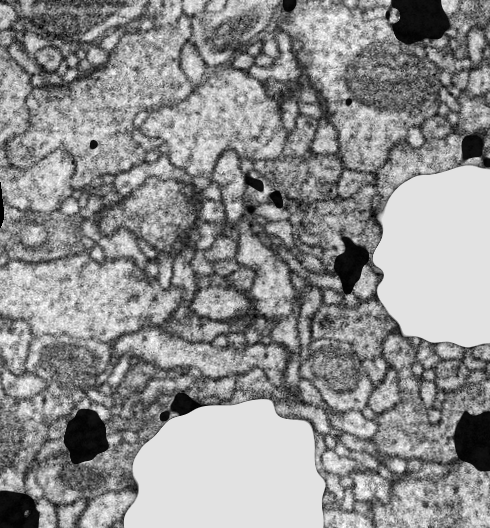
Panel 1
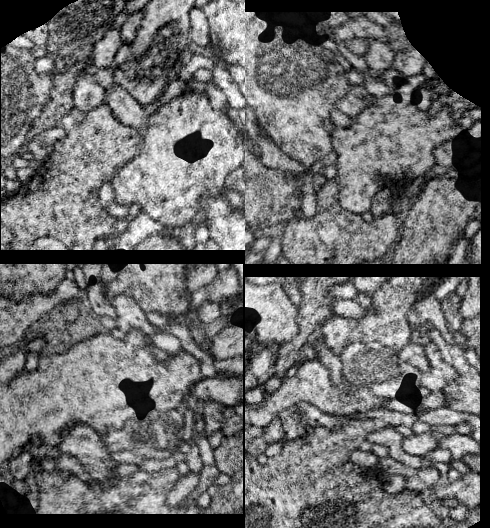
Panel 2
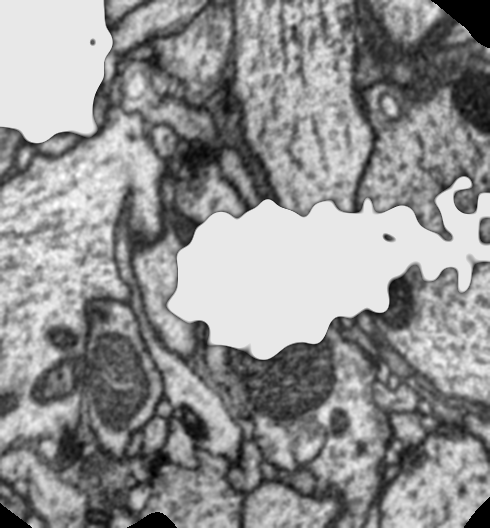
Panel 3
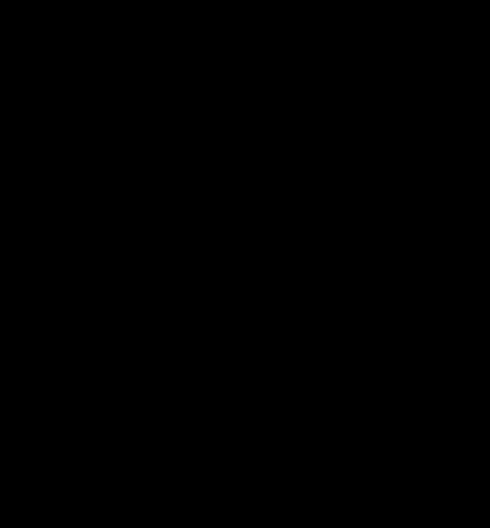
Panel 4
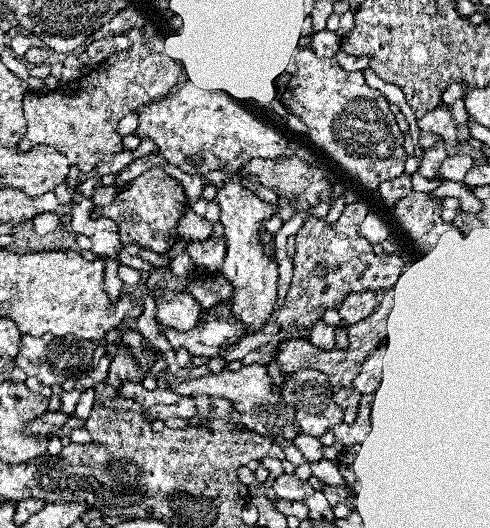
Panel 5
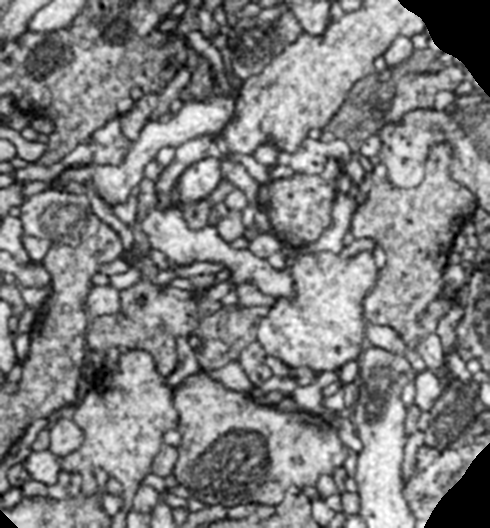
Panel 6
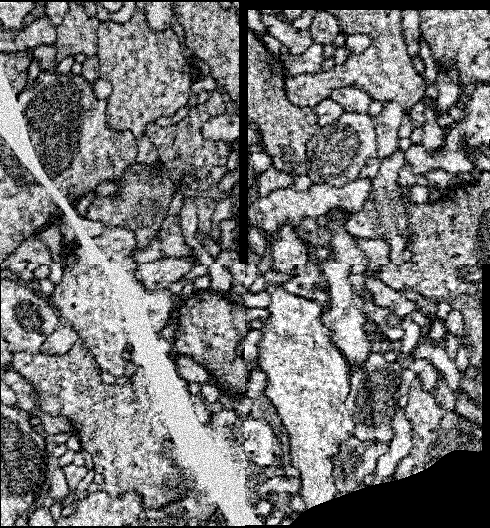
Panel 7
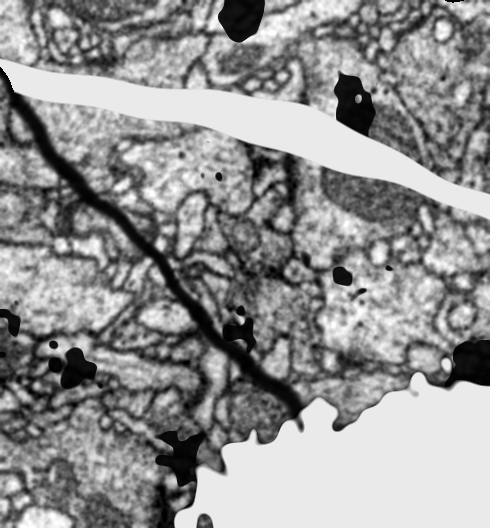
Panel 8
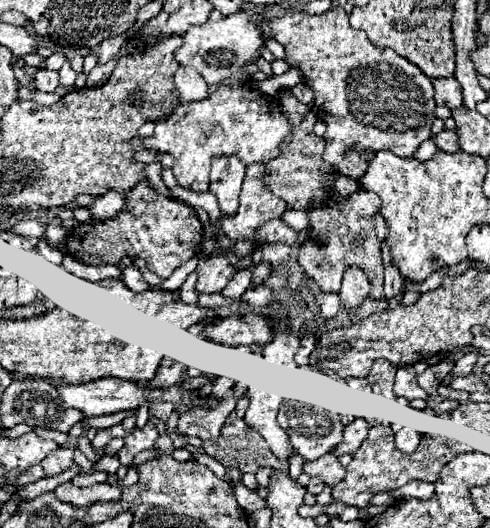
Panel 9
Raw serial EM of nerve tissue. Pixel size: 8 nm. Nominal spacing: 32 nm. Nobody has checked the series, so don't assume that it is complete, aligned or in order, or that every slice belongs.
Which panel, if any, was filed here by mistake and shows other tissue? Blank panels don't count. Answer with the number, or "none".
3

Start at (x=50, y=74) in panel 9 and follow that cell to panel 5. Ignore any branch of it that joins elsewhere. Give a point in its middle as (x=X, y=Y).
(x=35, y=56)

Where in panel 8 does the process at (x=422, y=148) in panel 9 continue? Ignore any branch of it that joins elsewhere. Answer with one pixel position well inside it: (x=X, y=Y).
(x=379, y=253)

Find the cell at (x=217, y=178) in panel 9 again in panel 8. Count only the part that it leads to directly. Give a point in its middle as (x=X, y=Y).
(x=190, y=216)

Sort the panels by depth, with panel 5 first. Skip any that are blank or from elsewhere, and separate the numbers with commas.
5, 2, 6, 1, 8, 7, 9

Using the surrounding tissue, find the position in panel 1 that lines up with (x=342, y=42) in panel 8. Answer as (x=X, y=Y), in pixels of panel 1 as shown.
(x=315, y=0)

